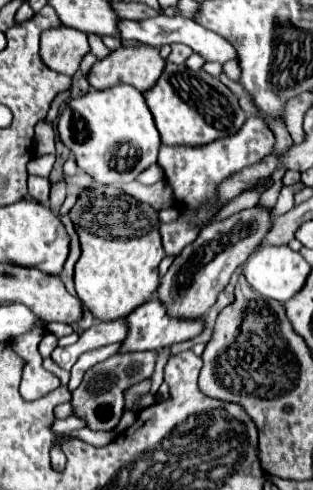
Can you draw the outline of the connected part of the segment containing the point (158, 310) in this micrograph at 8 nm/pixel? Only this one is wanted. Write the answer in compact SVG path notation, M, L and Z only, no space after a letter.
M152 299L148 303L144 303L142 307L138 307L136 311L132 311L128 317L124 317L126 323L126 339L122 341L120 353L134 353L134 351L158 351L164 347L170 347L174 343L186 341L196 337L202 331L202 319L196 321L184 321L184 319L172 319L168 317L164 305L158 299Z

